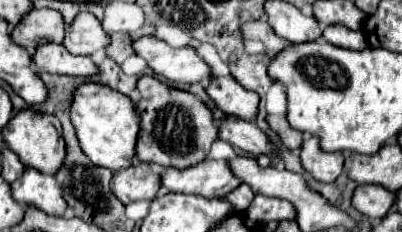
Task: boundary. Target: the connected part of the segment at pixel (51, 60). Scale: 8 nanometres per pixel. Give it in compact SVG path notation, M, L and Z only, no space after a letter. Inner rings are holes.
M44 44L34 52L34 64L50 74L92 78L98 66L88 56L74 56L62 44Z

